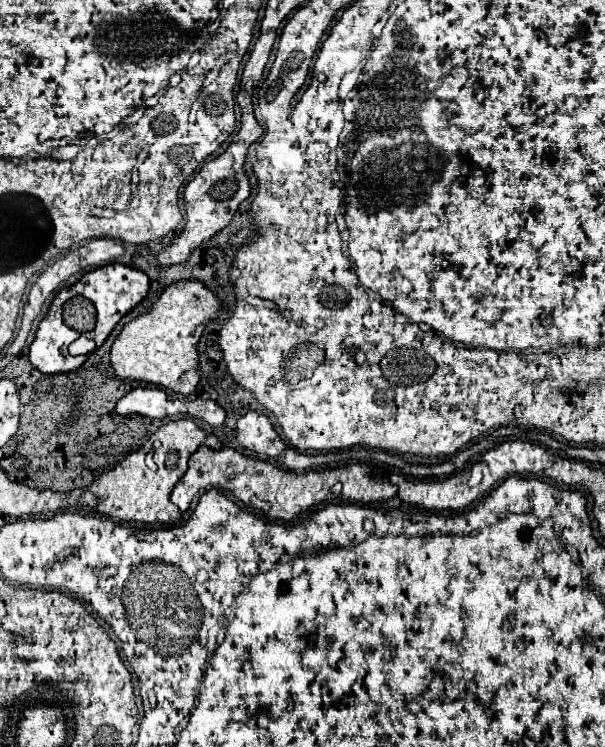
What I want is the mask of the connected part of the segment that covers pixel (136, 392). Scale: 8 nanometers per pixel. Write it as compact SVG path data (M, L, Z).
M134 388L126 396L122 396L114 410L120 416L128 414L140 414L148 418L166 418L166 416L178 416L186 408L184 398L176 398L164 390L158 388Z

